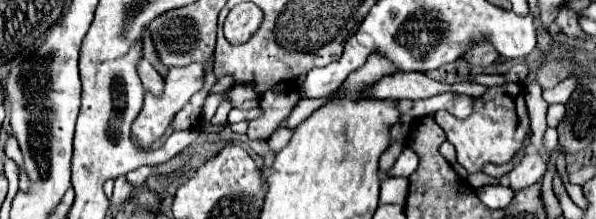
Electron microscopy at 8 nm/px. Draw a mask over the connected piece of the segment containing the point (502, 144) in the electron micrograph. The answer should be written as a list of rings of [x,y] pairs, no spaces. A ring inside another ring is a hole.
[[[507,85],[501,87],[491,87],[485,95],[475,99],[475,109],[473,115],[467,119],[455,119],[447,111],[437,111],[435,113],[437,125],[445,131],[447,141],[455,147],[457,151],[457,163],[467,169],[467,173],[477,173],[483,171],[487,163],[509,163],[511,157],[519,151],[521,143],[529,135],[529,119],[525,127],[523,119],[523,129],[519,129],[519,117],[515,111],[515,99],[507,95]]]

